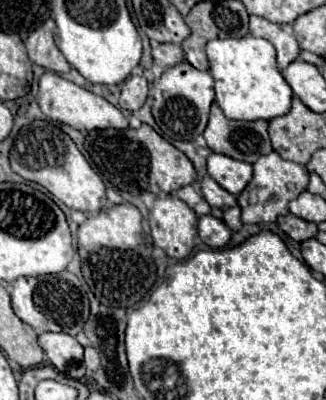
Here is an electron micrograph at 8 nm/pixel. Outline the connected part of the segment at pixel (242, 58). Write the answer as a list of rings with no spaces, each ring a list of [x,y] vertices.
[[[218,38],[206,44],[210,74],[216,82],[216,102],[226,118],[236,120],[272,120],[290,110],[292,88],[276,68],[276,50],[264,38]]]

